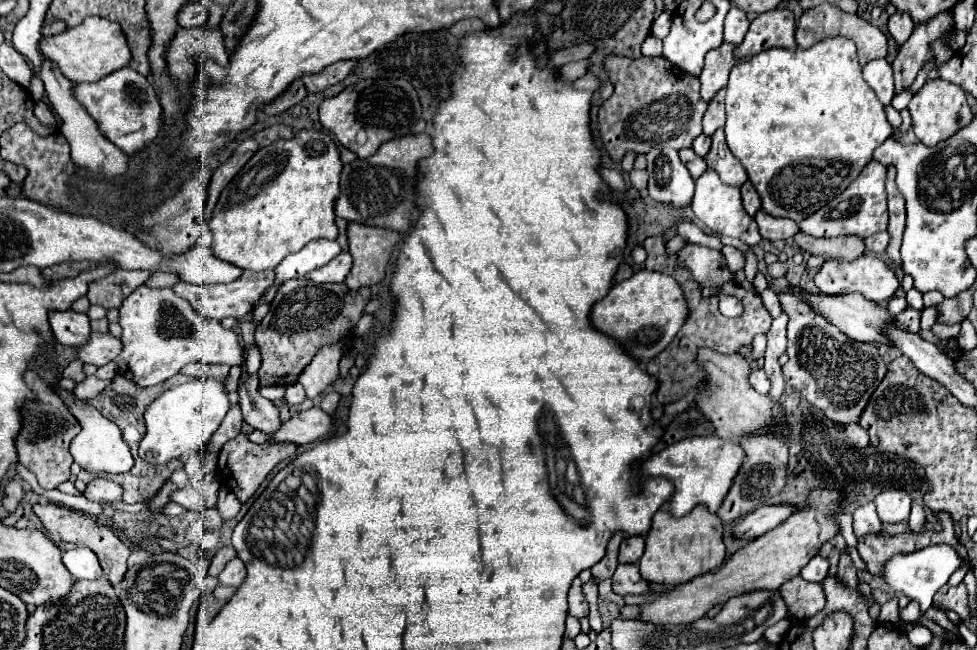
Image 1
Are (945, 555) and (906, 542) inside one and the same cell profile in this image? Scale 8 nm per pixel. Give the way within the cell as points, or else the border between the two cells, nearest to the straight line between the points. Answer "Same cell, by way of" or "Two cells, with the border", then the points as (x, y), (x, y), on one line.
Two cells, with the border (881, 576), (885, 564), (893, 556), (899, 554), (916, 552), (933, 544), (948, 544), (959, 552)

